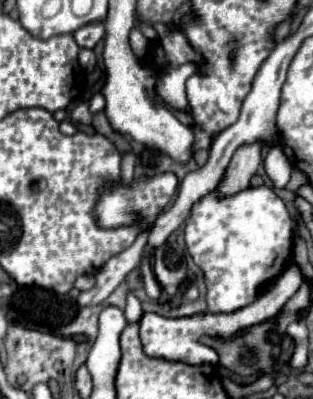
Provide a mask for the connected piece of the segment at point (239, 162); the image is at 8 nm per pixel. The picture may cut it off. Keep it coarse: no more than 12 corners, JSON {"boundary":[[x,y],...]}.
{"boundary":[[265,142],[243,144],[219,184],[223,196],[241,192],[261,164]]}

